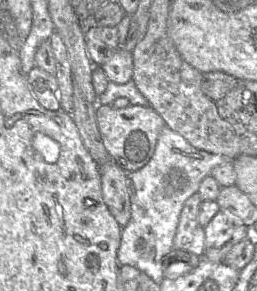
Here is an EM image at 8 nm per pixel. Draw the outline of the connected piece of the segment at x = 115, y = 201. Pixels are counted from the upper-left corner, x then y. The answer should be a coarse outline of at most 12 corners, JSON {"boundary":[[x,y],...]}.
{"boundary":[[98,167],[103,200],[123,228],[131,218],[127,172]]}

